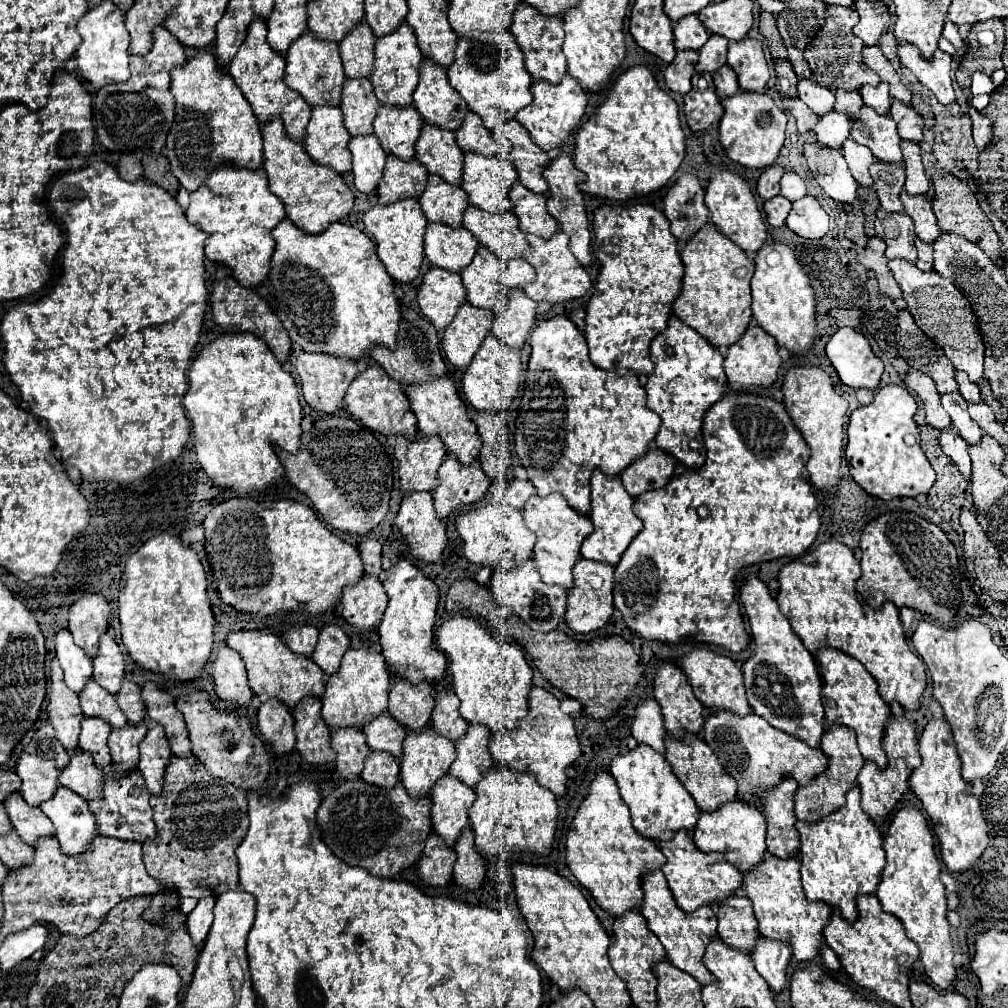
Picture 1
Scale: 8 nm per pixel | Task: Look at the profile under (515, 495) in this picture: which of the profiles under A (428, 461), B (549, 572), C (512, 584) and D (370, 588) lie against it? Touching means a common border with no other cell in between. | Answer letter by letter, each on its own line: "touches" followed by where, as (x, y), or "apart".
A: apart
B: touches (527, 500)
C: apart
D: apart

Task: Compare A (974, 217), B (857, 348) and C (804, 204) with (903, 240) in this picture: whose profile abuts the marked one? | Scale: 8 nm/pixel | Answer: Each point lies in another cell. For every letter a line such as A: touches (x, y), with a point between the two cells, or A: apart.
A: apart
B: apart
C: apart

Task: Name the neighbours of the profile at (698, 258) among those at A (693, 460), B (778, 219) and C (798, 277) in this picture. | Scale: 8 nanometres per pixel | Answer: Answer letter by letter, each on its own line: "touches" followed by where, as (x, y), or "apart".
A: touches (695, 330)
B: apart
C: touches (751, 294)

